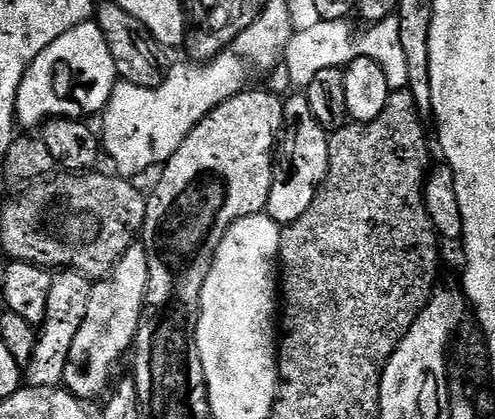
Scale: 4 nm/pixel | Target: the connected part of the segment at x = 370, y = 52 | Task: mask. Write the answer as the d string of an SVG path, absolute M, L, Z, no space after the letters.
M399 16L384 18L373 23L359 35L349 20L321 20L313 28L297 31L293 34L289 45L284 51L283 66L288 69L291 86L298 91L307 87L317 74L330 68L347 68L359 58L370 58L381 66L391 92L405 90L409 81L406 64L406 53L403 52L401 39L401 23Z

